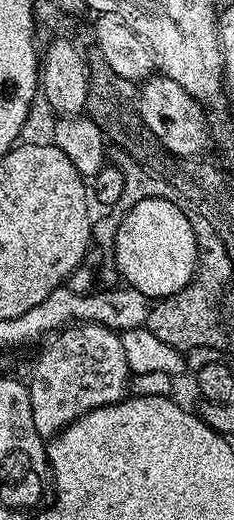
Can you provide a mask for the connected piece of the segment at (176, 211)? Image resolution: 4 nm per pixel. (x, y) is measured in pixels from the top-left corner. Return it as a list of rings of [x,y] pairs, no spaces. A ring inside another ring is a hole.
[[[162,198],[135,203],[116,226],[114,266],[119,278],[149,301],[179,293],[196,271],[196,238],[188,215],[177,204]]]

